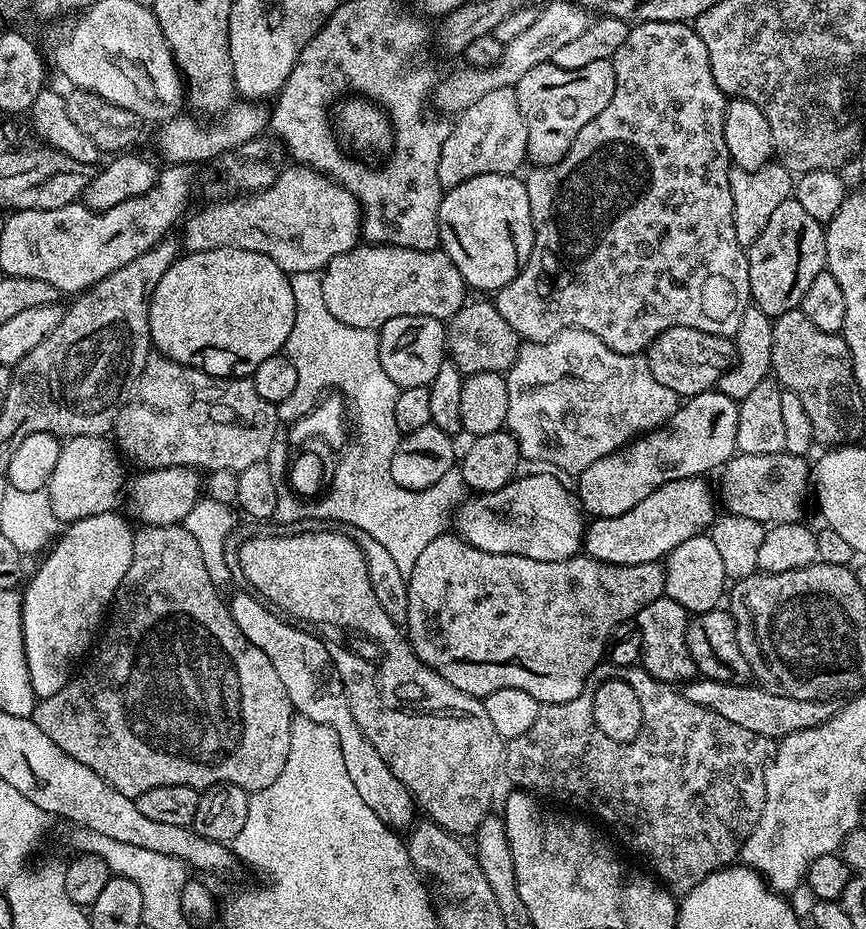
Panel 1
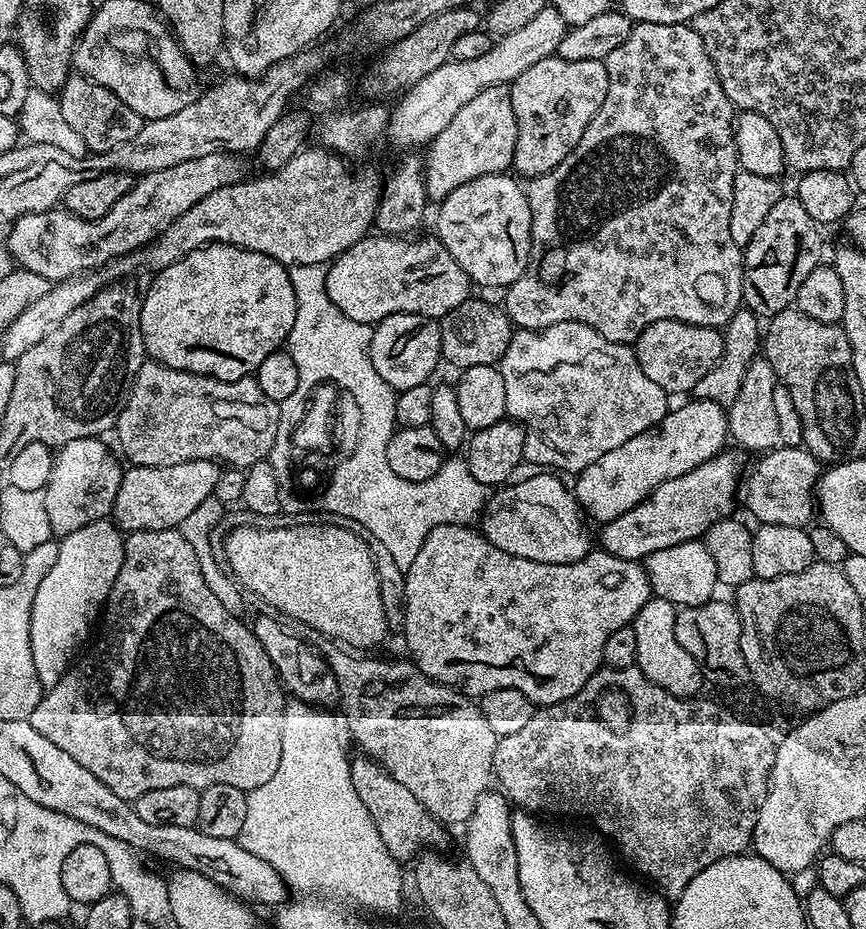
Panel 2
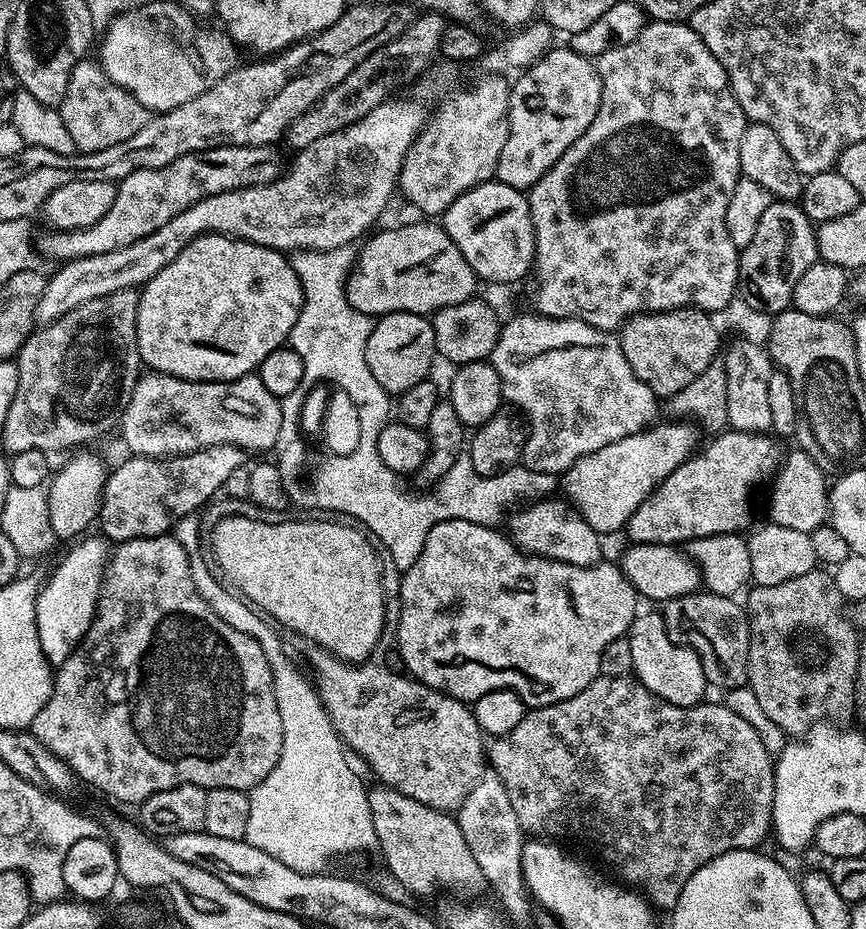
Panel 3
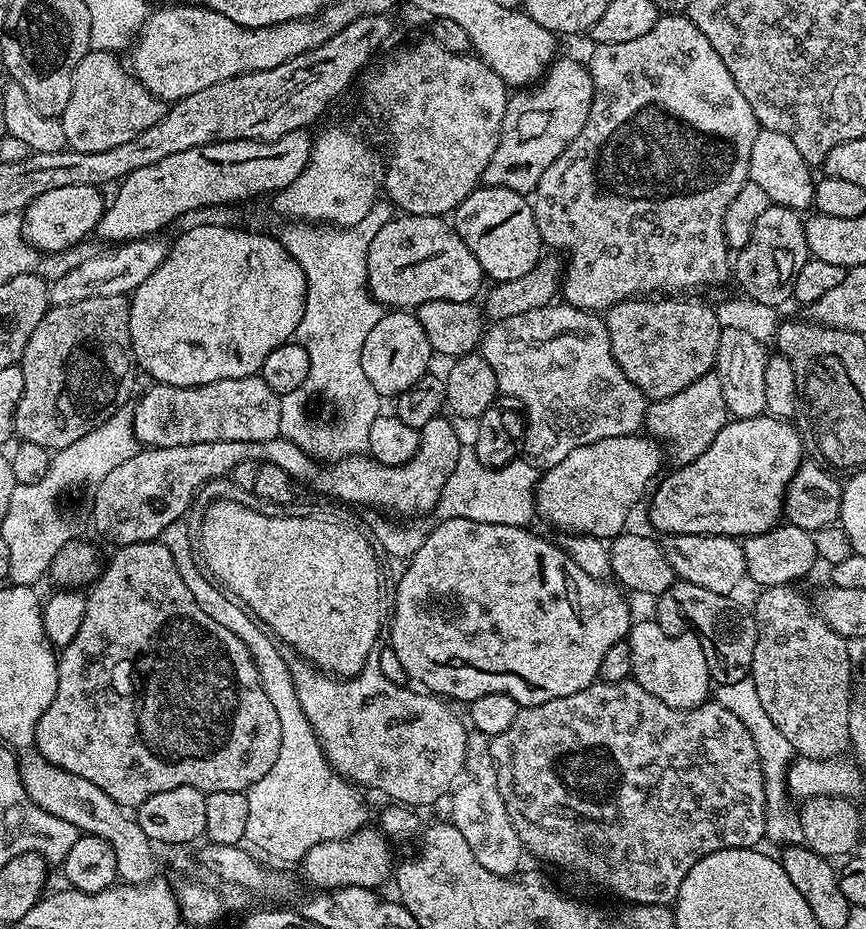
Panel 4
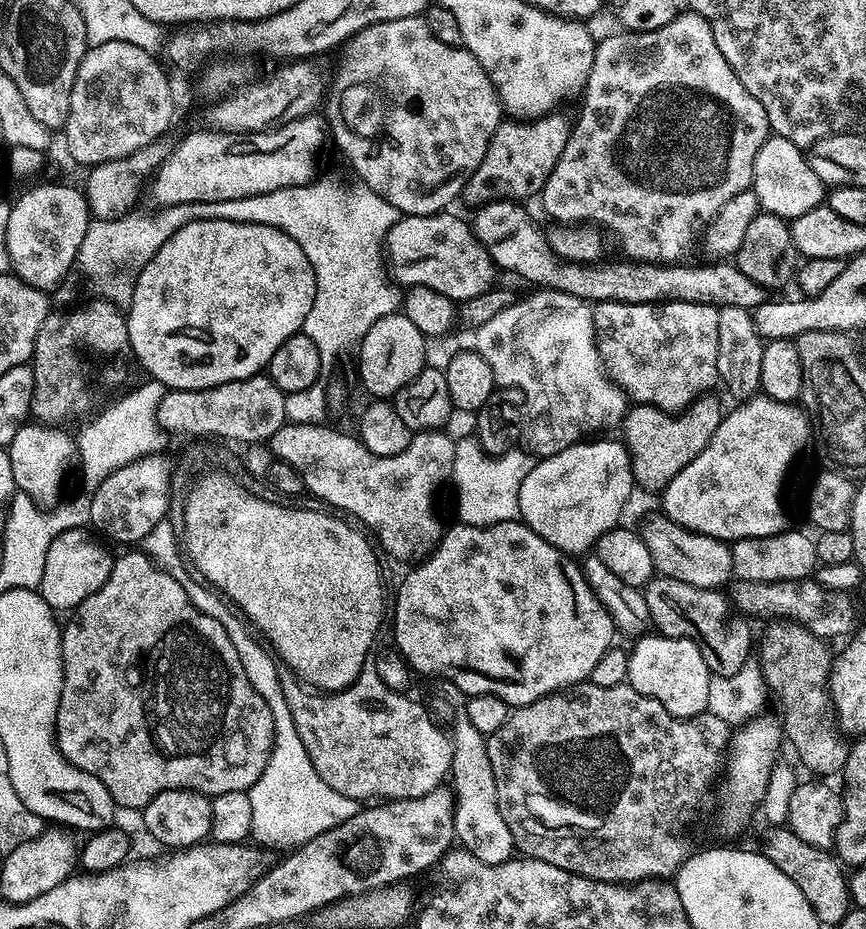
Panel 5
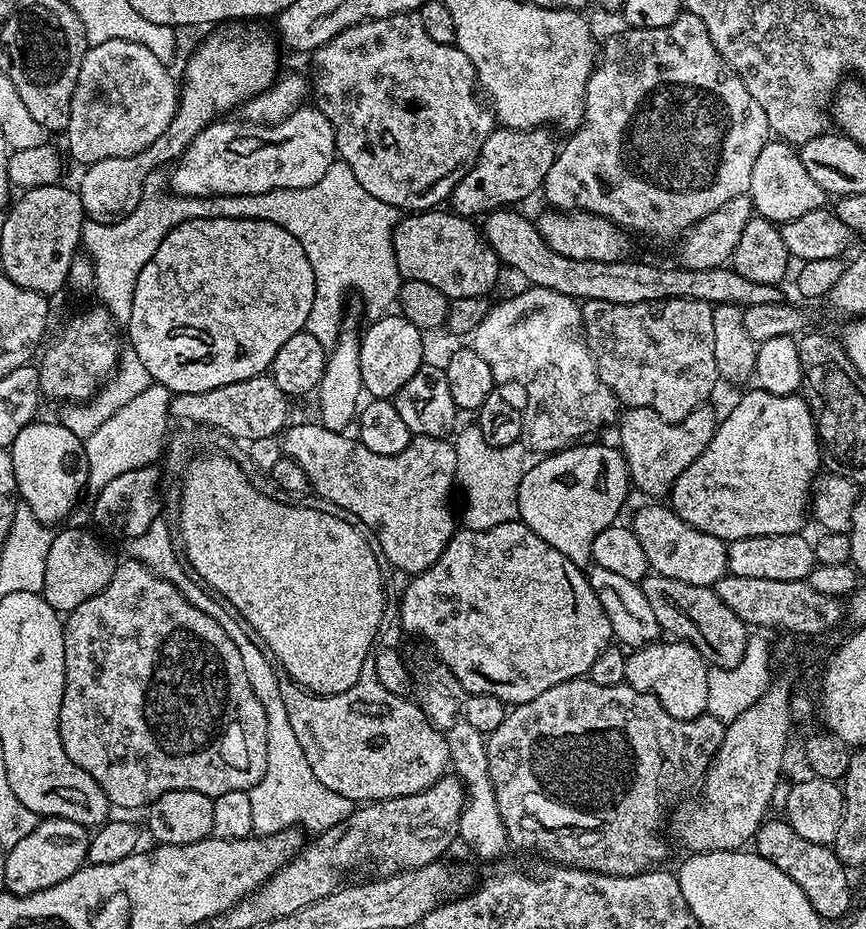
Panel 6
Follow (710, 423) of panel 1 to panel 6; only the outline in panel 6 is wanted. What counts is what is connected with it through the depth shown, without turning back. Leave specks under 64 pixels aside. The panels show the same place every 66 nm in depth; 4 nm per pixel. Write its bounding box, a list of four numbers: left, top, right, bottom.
[518,442,630,566]

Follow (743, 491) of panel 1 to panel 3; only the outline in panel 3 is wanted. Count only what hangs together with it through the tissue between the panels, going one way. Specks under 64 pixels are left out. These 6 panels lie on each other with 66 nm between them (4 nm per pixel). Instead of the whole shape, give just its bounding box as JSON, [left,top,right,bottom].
[767,452,830,533]

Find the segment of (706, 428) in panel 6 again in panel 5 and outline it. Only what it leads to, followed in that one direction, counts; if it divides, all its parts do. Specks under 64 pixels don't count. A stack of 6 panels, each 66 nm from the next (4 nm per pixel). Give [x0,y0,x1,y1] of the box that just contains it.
[622,394,726,493]

